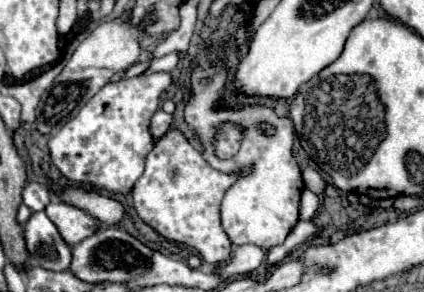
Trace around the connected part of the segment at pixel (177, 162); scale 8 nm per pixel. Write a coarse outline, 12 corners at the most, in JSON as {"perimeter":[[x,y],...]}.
{"perimeter":[[178,129],[160,137],[134,201],[206,219],[206,263],[230,259],[220,223],[236,173],[212,169]]}

